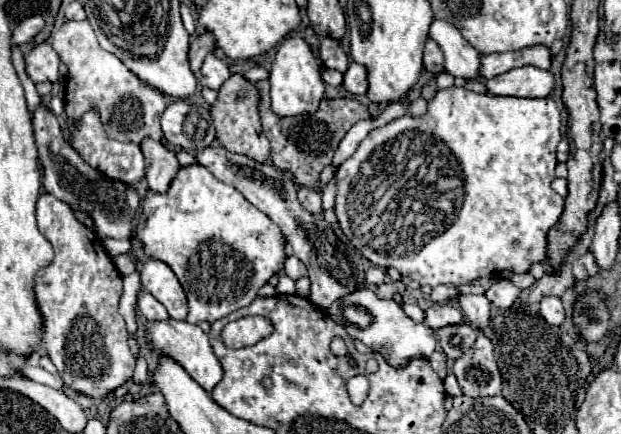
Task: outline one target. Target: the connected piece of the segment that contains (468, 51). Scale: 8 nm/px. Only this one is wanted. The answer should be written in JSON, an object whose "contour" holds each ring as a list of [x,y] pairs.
{"contour":[[[434,20],[430,26],[430,38],[434,38],[444,52],[446,72],[466,80],[478,76],[480,54],[464,40],[454,24],[446,20]]]}

